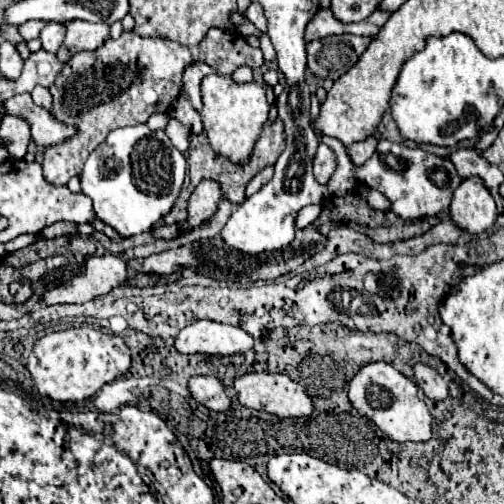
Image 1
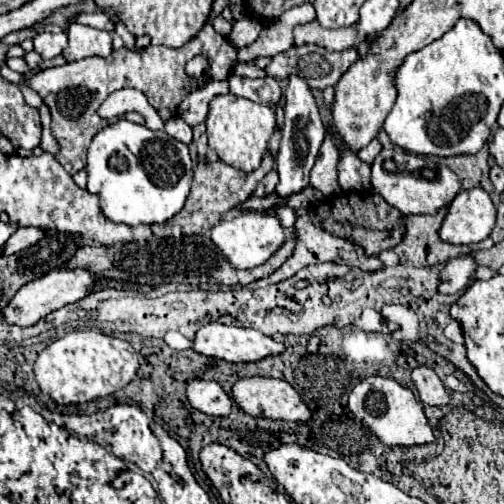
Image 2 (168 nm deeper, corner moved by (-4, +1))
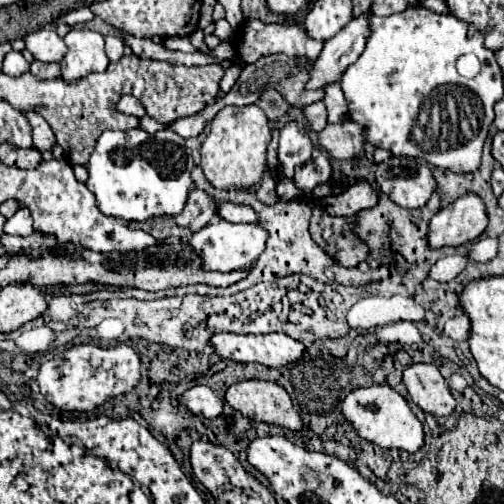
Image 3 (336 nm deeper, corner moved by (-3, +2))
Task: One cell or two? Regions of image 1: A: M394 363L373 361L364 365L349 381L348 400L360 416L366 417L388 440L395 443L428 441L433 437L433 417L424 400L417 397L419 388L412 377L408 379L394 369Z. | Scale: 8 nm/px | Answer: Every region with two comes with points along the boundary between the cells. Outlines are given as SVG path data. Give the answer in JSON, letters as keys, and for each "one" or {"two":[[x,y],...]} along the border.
{"A":"one"}

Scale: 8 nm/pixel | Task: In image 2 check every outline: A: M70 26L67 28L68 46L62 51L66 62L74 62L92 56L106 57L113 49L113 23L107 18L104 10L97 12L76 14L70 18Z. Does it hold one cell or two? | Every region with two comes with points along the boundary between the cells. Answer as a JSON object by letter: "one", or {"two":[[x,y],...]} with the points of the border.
{"A":{"two":[[71,23],[76,22],[103,28],[111,33]]}}

